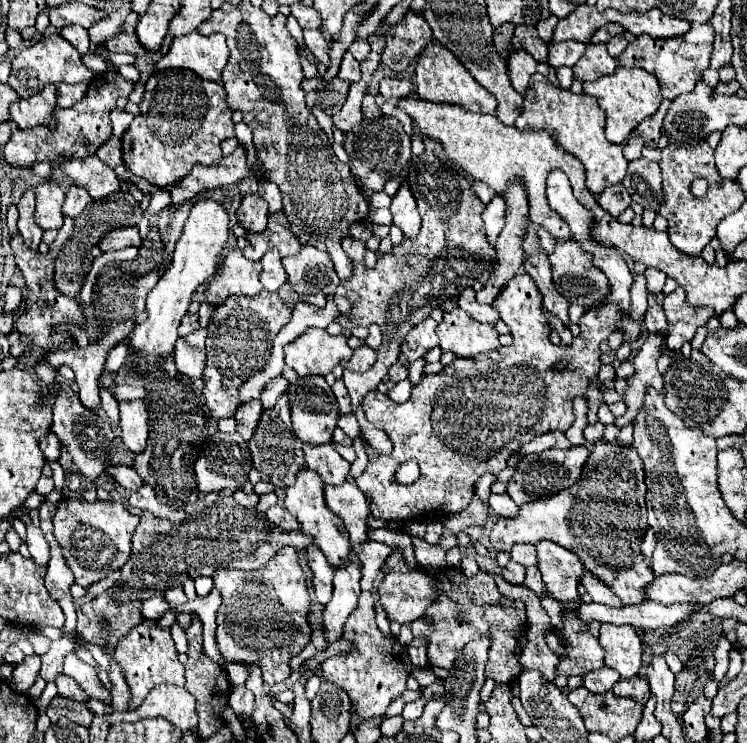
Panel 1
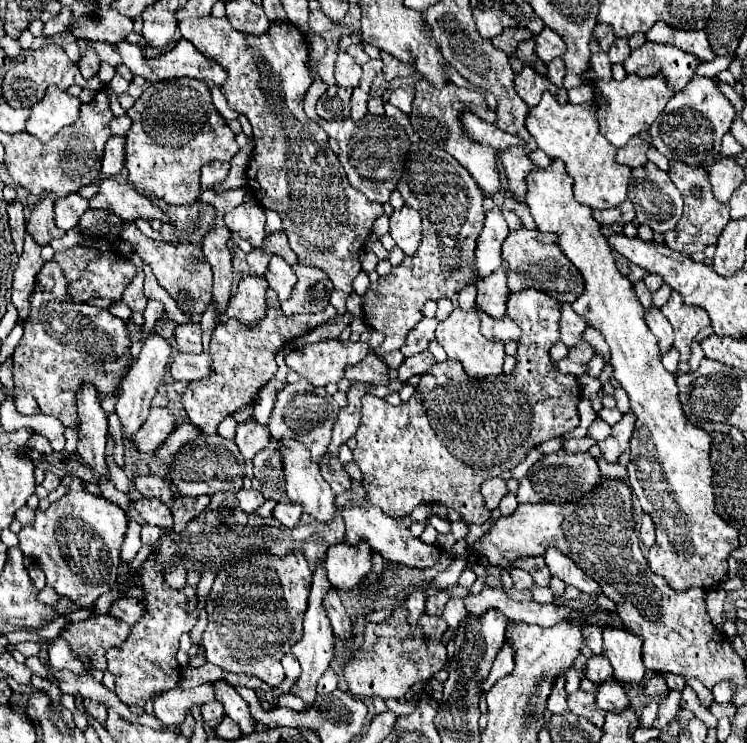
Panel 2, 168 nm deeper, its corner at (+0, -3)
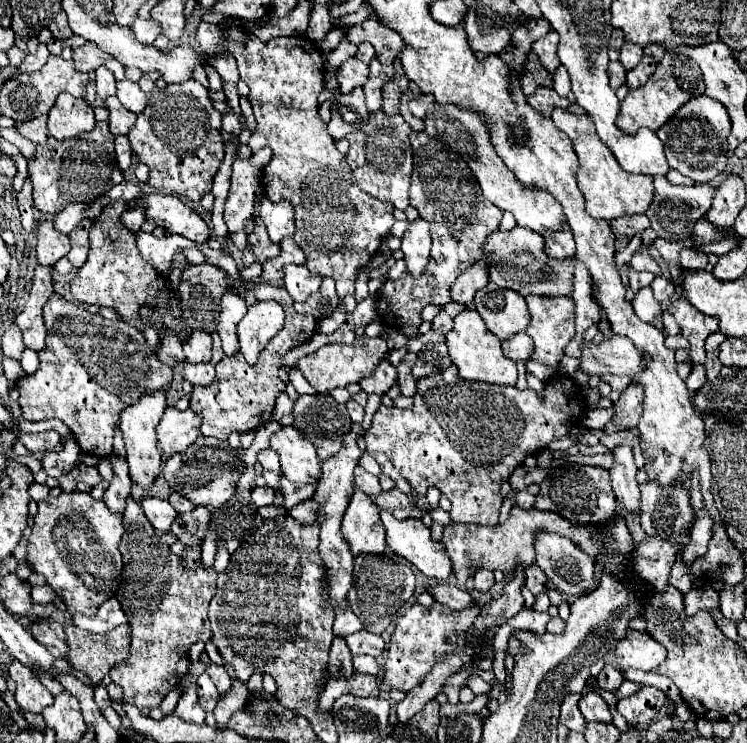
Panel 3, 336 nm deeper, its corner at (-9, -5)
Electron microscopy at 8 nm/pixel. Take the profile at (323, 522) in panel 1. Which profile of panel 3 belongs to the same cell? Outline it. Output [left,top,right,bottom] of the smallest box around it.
[271,427,321,485]

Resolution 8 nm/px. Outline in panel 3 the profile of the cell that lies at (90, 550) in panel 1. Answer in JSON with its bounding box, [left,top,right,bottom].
[27,493,125,615]

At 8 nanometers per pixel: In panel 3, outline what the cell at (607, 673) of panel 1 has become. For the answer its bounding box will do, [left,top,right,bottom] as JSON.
[615,687,667,725]

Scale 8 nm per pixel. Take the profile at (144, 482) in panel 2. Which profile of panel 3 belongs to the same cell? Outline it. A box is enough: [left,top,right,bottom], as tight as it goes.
[169,491,195,513]

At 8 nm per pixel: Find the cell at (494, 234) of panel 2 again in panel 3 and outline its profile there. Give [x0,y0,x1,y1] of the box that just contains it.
[451,261,489,303]

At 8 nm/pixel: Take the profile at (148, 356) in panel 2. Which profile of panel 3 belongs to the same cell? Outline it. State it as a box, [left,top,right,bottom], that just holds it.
[121,391,167,487]

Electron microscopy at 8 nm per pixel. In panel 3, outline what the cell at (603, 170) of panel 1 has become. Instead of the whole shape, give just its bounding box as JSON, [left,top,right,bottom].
[551,109,653,219]

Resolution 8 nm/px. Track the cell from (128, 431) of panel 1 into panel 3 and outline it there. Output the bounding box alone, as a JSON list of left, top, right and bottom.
[157,407,201,455]

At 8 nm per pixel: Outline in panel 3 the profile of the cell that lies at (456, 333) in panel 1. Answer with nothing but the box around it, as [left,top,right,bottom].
[447,311,517,385]

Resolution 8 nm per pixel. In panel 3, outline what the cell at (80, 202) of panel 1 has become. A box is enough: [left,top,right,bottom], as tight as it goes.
[53,205,89,235]

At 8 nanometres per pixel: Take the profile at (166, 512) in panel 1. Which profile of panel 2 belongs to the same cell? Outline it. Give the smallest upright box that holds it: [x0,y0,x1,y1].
[134,499,173,531]

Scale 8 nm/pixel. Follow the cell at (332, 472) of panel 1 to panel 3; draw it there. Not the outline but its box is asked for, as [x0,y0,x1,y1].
[355,467,381,497]

